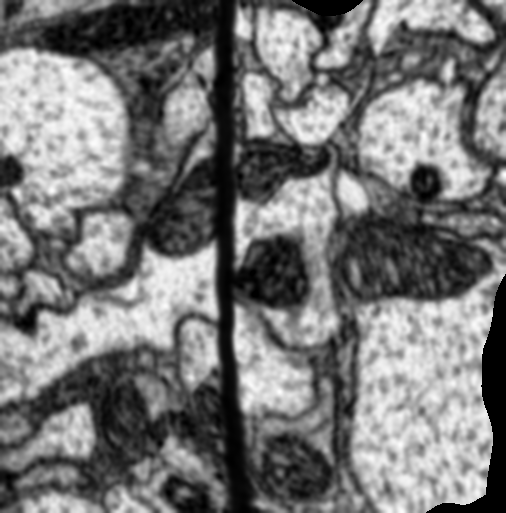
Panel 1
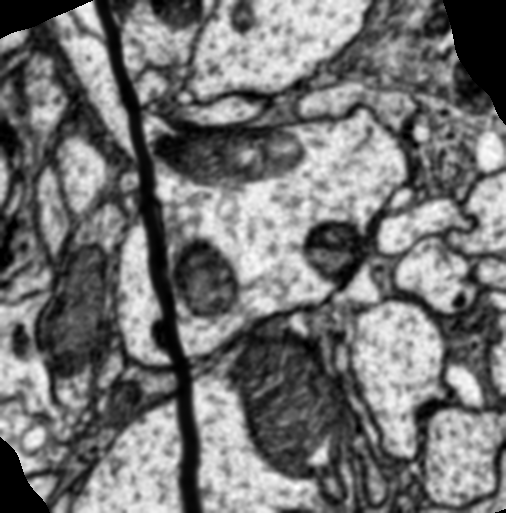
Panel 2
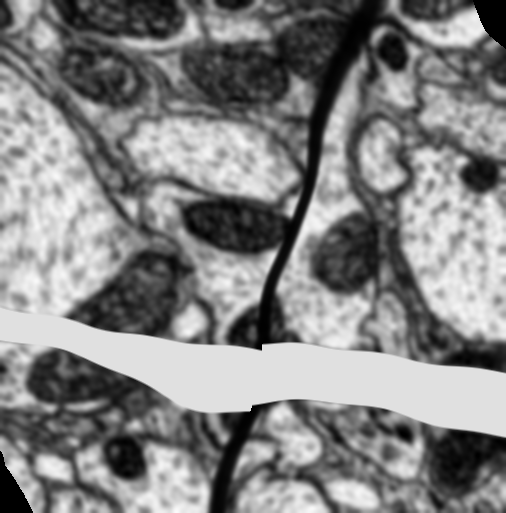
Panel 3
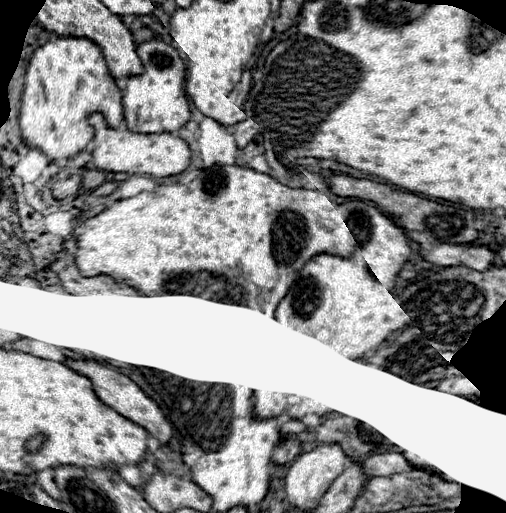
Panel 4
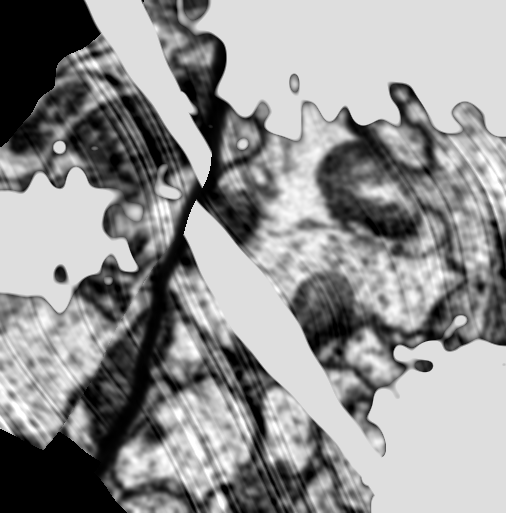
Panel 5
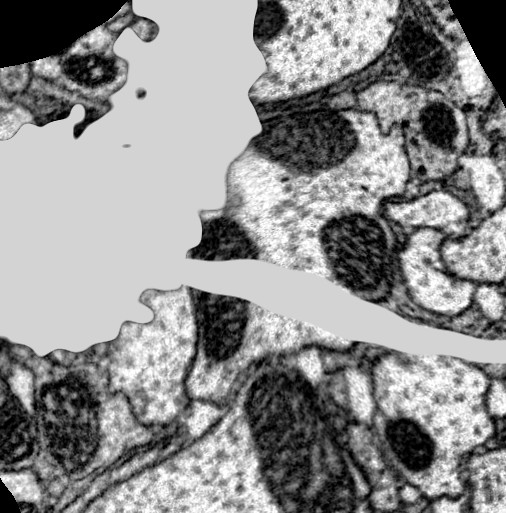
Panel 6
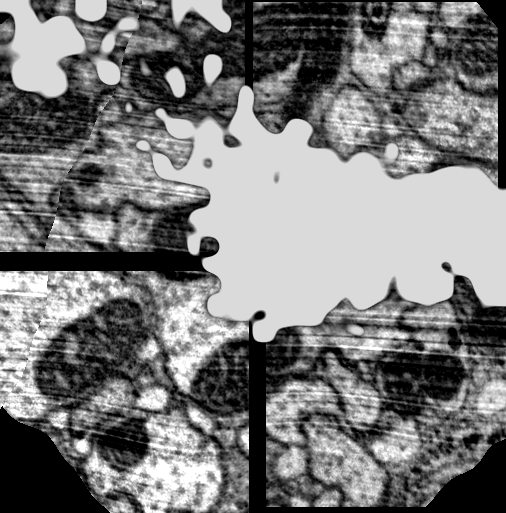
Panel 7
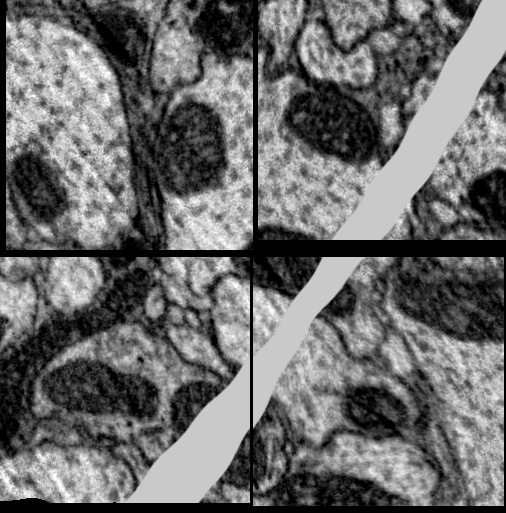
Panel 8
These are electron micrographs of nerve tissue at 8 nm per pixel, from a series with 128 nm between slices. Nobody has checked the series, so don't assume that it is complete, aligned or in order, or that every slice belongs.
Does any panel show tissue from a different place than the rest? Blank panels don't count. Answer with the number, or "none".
none

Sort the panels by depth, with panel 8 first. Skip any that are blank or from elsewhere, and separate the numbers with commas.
8, 7, 6, 3, 1, 5, 2, 4

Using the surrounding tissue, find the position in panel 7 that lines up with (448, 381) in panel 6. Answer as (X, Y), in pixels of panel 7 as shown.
(199, 471)

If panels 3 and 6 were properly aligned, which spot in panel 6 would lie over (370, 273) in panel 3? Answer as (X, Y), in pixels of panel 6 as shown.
(333, 111)

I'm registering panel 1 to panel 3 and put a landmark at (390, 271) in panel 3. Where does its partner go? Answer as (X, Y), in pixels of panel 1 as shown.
(170, 156)

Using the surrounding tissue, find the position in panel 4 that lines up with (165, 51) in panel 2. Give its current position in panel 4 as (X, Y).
(136, 499)

